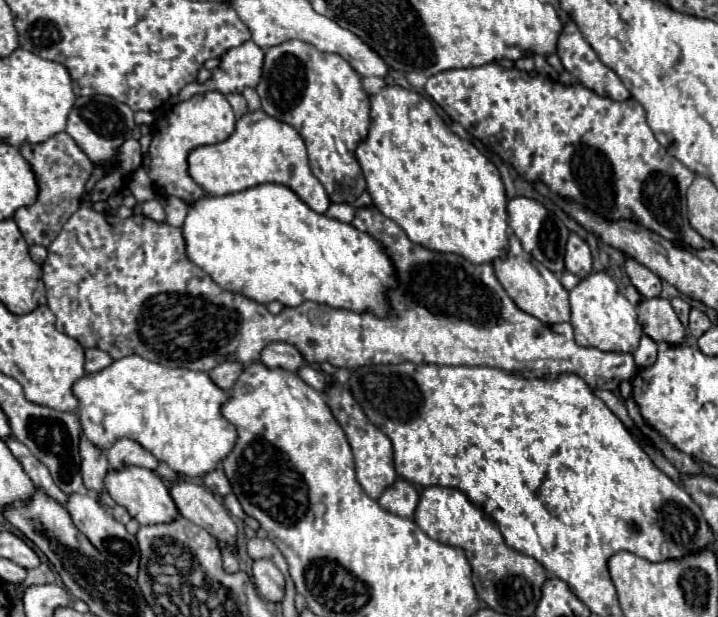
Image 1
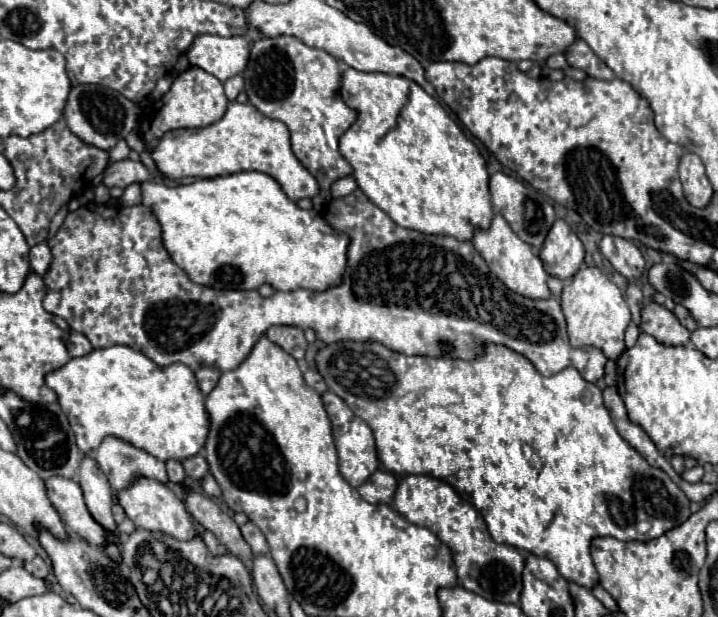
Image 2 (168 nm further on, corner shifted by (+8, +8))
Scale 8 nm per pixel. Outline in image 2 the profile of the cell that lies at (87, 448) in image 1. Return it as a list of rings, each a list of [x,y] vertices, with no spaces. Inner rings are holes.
[[[83,456],[81,466],[79,466],[79,486],[83,488],[85,504],[91,512],[91,516],[111,534],[111,546],[105,546],[105,554],[109,558],[119,560],[119,534],[117,534],[117,524],[113,522],[111,516],[111,506],[113,506],[113,488],[109,486],[109,480],[101,472],[99,464],[91,456]]]

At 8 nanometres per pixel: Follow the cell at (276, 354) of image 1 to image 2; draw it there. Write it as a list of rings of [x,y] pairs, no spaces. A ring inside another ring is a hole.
[[[271,326],[267,330],[267,338],[283,348],[287,354],[291,354],[295,360],[301,360],[307,350],[307,340],[303,336],[303,330],[295,326]]]

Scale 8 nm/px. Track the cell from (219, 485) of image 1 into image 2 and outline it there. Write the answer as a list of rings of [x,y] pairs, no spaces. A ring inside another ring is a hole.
[[[197,454],[197,456],[193,456],[193,458],[187,458],[187,460],[183,462],[183,468],[185,468],[187,476],[193,478],[193,480],[201,480],[203,476],[209,474],[207,460],[205,460],[201,454]]]

